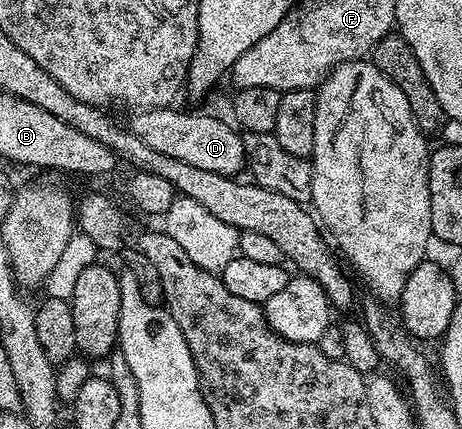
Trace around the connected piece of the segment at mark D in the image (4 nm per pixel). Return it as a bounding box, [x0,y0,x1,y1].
[128,107,247,178]

